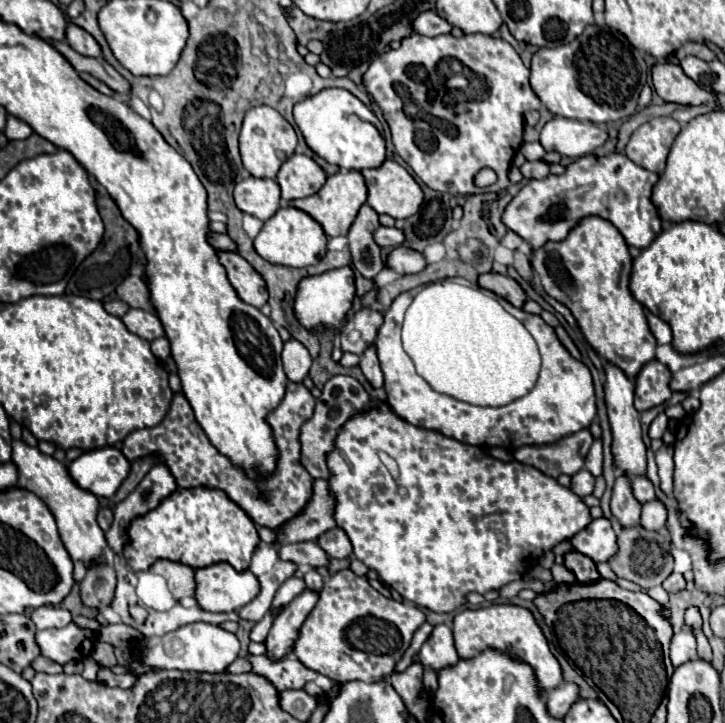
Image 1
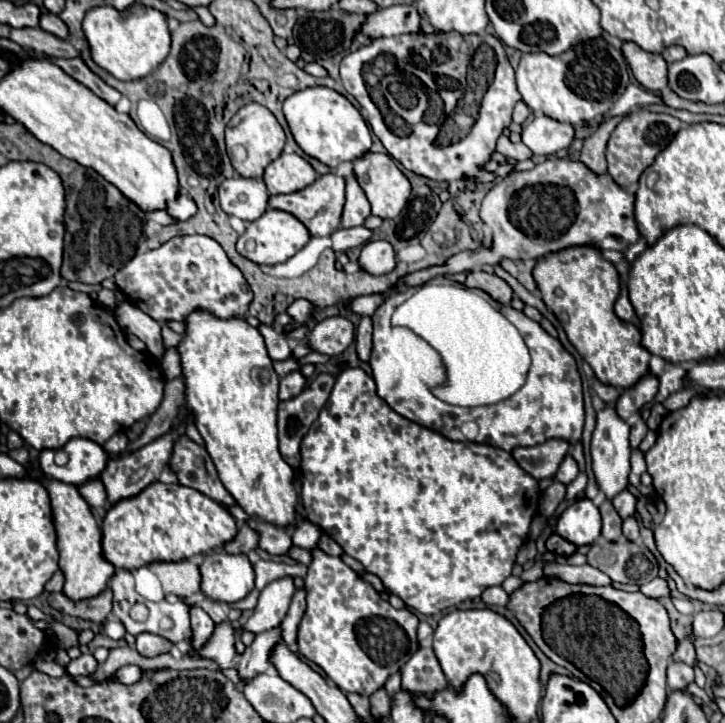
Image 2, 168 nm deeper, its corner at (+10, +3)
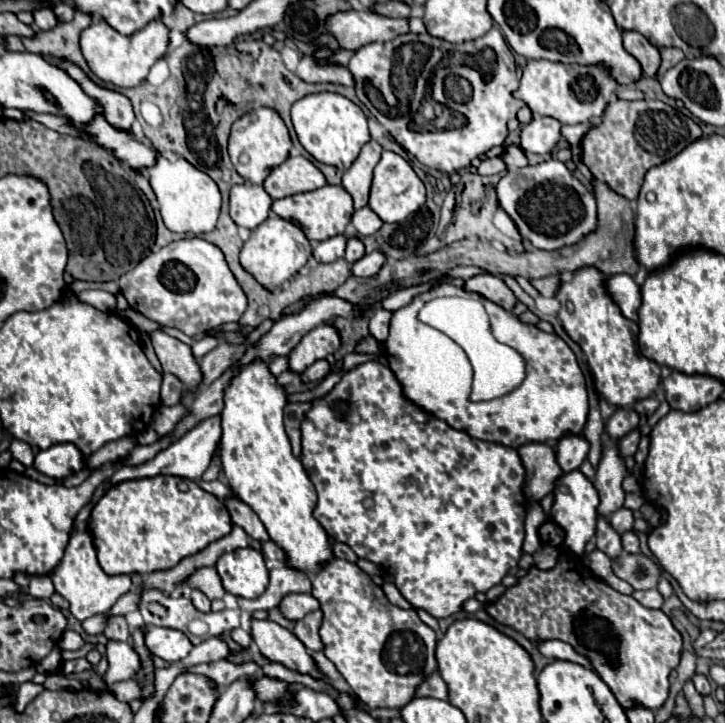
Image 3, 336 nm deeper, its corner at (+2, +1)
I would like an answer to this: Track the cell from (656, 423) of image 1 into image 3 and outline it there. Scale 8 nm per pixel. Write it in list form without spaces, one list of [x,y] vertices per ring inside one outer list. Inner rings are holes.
[[[638,429],[632,431],[630,435],[626,435],[624,439],[620,439],[620,441],[618,441],[618,445],[620,445],[620,457],[622,457],[622,459],[632,457],[632,455],[636,453],[638,441],[640,441],[640,433],[638,433]]]

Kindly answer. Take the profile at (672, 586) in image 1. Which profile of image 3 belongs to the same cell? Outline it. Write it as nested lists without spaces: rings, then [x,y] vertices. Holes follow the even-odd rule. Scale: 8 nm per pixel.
[[[658,589],[634,591],[634,593],[632,593],[632,597],[634,597],[638,603],[642,603],[644,607],[650,607],[650,609],[660,609],[660,607],[662,607],[662,603],[664,603],[664,599],[662,599],[662,595],[658,593]]]

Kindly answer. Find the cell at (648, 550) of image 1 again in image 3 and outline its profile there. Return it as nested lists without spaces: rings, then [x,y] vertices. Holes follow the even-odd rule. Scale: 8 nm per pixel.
[[[622,553],[618,559],[612,561],[612,569],[620,579],[628,581],[634,589],[654,589],[660,579],[660,567],[642,553]]]

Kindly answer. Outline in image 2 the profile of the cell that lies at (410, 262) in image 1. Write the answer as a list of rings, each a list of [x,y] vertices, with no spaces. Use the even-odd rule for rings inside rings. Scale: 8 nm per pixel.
[[[368,241],[360,253],[360,263],[372,275],[386,275],[396,267],[396,253],[388,241]]]

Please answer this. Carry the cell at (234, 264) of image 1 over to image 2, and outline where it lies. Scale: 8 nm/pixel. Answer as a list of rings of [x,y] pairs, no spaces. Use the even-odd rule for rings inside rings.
[[[206,235],[174,237],[160,249],[138,253],[122,267],[114,281],[130,303],[138,305],[156,321],[184,321],[190,309],[210,309],[218,317],[246,315],[252,303],[252,289],[240,269],[226,257],[226,251]]]

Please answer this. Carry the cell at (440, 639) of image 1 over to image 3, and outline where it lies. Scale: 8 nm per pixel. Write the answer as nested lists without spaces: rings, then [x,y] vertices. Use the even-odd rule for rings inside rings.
[[[436,671],[434,675],[430,675],[430,679],[426,679],[426,681],[418,687],[416,695],[436,697],[436,699],[448,699],[448,687],[446,687],[444,679],[440,677],[440,673]]]

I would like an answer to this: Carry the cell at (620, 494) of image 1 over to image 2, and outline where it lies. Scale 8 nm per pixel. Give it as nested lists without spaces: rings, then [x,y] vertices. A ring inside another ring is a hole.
[[[604,499],[600,503],[600,515],[602,515],[602,537],[608,541],[616,541],[622,537],[622,517],[614,509],[610,499]]]

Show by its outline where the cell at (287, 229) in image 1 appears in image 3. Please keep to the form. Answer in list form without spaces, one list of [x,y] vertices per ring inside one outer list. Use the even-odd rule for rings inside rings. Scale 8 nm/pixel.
[[[270,213],[270,217],[252,229],[250,239],[244,243],[240,251],[240,265],[266,289],[266,291],[276,291],[282,287],[284,281],[294,277],[306,263],[308,257],[312,255],[310,241],[306,239],[304,231],[290,221],[284,221],[282,217]]]

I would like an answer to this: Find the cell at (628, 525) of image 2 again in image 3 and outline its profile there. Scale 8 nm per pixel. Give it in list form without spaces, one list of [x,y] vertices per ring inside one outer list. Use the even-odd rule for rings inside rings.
[[[628,531],[626,535],[622,535],[622,549],[624,549],[626,553],[638,553],[638,551],[640,551],[640,547],[638,547],[638,537],[636,537],[632,531]]]

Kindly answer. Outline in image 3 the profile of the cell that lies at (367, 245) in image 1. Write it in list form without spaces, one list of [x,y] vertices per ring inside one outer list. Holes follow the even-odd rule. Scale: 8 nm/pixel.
[[[370,139],[362,147],[358,159],[342,175],[342,187],[352,195],[354,209],[360,209],[360,207],[368,205],[368,195],[370,195],[370,185],[372,185],[372,171],[376,167],[376,163],[380,161],[380,155],[382,155],[382,147],[374,139]]]

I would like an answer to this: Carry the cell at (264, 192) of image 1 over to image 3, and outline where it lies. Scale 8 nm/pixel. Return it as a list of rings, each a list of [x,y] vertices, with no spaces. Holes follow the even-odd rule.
[[[246,181],[244,185],[234,185],[230,191],[230,217],[240,227],[254,229],[264,223],[270,213],[270,205],[272,199],[260,185]]]

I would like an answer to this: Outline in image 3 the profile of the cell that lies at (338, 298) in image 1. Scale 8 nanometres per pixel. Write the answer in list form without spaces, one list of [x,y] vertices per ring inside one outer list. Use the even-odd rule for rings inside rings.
[[[358,235],[350,237],[348,243],[346,243],[346,255],[344,255],[344,259],[348,263],[354,263],[354,261],[358,261],[362,257],[364,257],[364,241]]]

